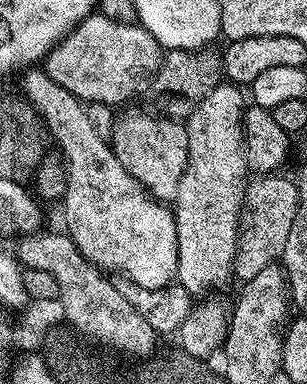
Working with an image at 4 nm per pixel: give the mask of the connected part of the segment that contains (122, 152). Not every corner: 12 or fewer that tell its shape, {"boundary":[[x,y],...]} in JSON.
{"boundary":[[133,114],[114,125],[119,164],[162,204],[189,159],[180,121]]}

